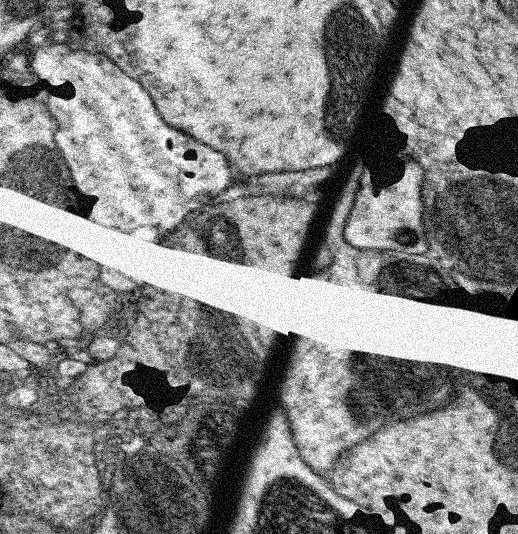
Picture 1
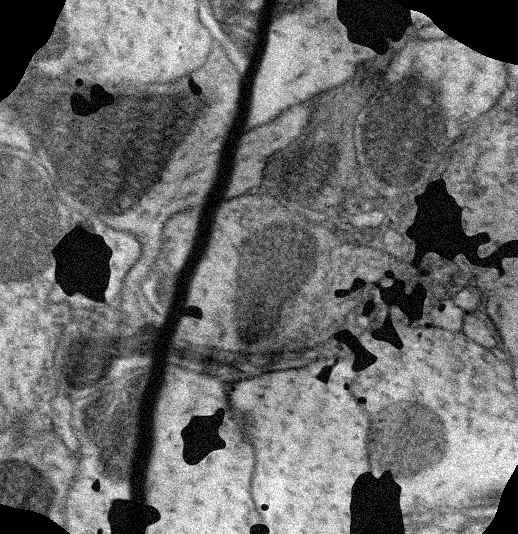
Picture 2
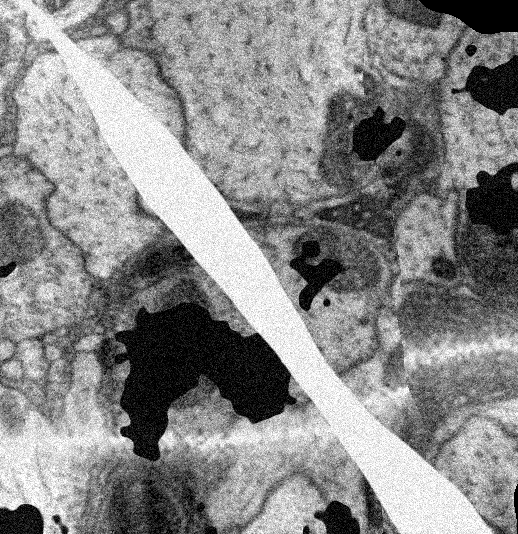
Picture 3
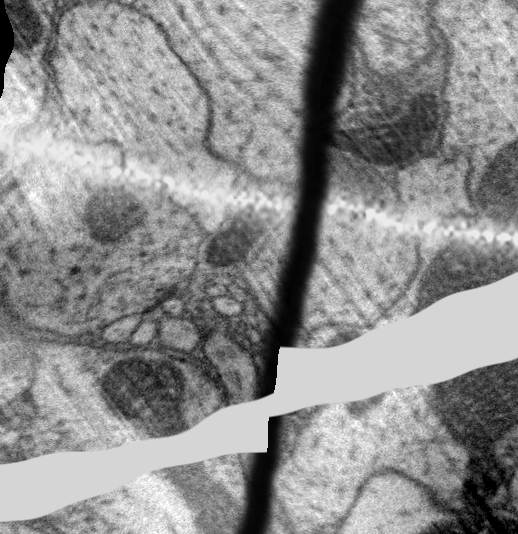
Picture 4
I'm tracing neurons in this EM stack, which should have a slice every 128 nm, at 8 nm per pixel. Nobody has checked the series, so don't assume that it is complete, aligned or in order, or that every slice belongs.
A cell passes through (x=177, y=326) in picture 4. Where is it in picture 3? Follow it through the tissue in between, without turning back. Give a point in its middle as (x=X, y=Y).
(x=33, y=353)

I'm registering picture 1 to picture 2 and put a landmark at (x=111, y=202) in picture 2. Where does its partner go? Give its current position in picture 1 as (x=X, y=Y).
(x=395, y=278)

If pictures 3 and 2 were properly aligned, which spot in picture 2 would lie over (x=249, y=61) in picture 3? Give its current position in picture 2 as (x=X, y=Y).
(x=161, y=500)

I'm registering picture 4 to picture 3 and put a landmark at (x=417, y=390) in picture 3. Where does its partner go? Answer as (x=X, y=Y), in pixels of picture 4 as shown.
(x=472, y=409)

